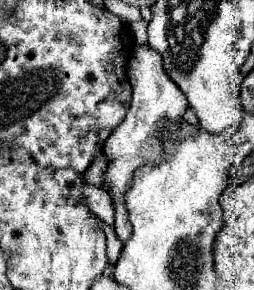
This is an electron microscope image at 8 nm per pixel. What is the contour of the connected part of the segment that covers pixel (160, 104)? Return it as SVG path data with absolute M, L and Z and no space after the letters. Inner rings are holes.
M148 44L136 46L128 62L128 80L134 88L130 110L124 122L120 124L120 128L116 128L104 144L104 154L110 160L104 178L112 196L116 236L120 238L120 242L126 242L128 236L132 234L132 224L128 224L128 212L124 208L124 192L128 188L132 172L138 166L158 164L164 160L160 132L164 130L168 120L182 120L182 114L188 108L188 100L184 100L184 92L180 92L180 88L176 88L176 84L168 80L168 74L164 72L164 60L160 60L160 52L156 52L154 48L148 48Z

